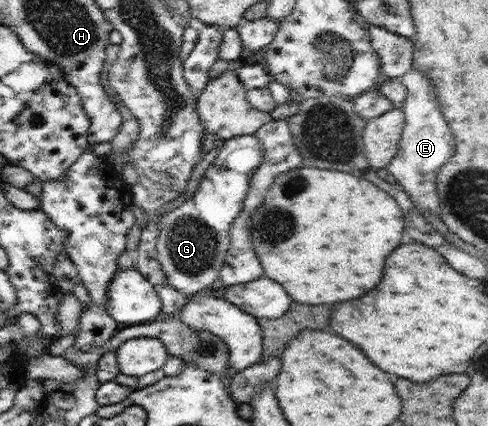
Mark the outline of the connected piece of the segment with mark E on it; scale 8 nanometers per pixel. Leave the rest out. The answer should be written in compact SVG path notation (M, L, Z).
M413 68L401 77L401 81L407 92L406 100L401 107L404 112L405 126L402 130L398 153L386 168L400 181L400 185L404 187L404 191L410 195L410 199L416 203L418 209L440 211L440 201L438 201L440 195L436 195L438 189L434 185L436 185L438 171L454 155L454 135L442 117L442 111L436 101L434 85L430 83L427 75L422 74L422 70Z

